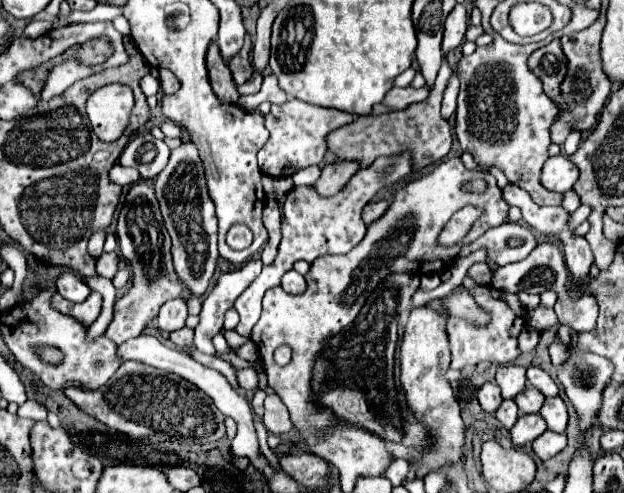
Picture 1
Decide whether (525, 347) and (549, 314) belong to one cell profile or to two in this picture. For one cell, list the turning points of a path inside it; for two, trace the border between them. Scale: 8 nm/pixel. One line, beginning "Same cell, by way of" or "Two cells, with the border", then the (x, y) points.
Two cells, with the border (526, 325), (528, 325), (531, 328), (534, 328), (535, 330), (538, 330), (541, 333)

